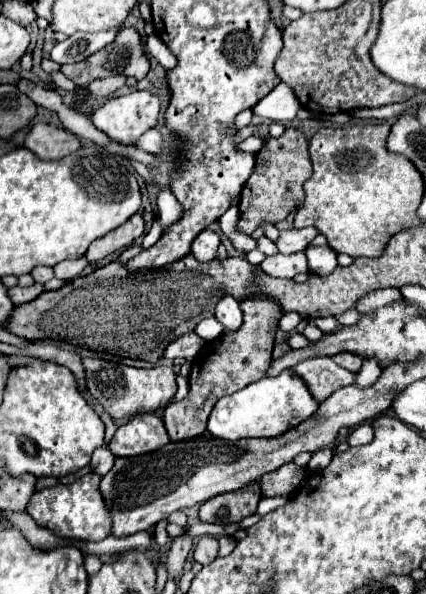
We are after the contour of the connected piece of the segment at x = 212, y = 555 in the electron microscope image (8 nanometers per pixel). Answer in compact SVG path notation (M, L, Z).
M203 536L195 542L195 548L193 548L193 554L195 554L195 562L207 566L211 564L215 558L217 558L217 552L219 552L219 542L217 538L213 536Z

